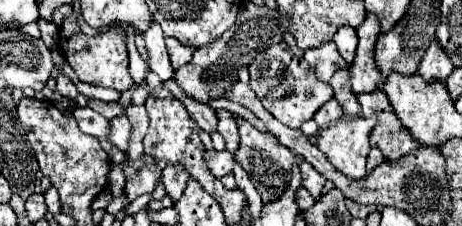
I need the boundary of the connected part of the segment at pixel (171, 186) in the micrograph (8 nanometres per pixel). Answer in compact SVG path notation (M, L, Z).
M166 165L166 169L162 171L162 183L166 187L166 193L172 199L178 199L188 183L188 173L184 169L184 165Z

